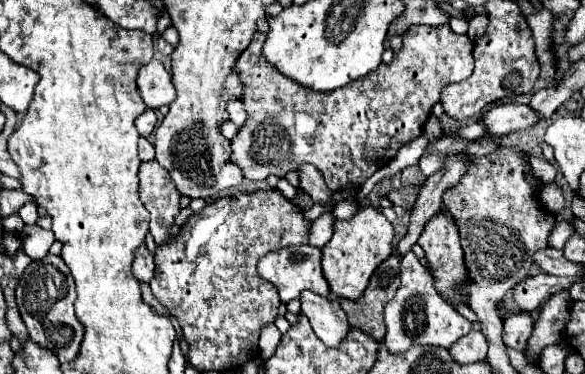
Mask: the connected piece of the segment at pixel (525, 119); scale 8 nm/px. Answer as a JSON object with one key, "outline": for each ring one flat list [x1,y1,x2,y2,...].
{"outline":[[505,103,489,109,481,117,489,135,507,135,513,131,523,131,537,125,541,119,529,105]]}

